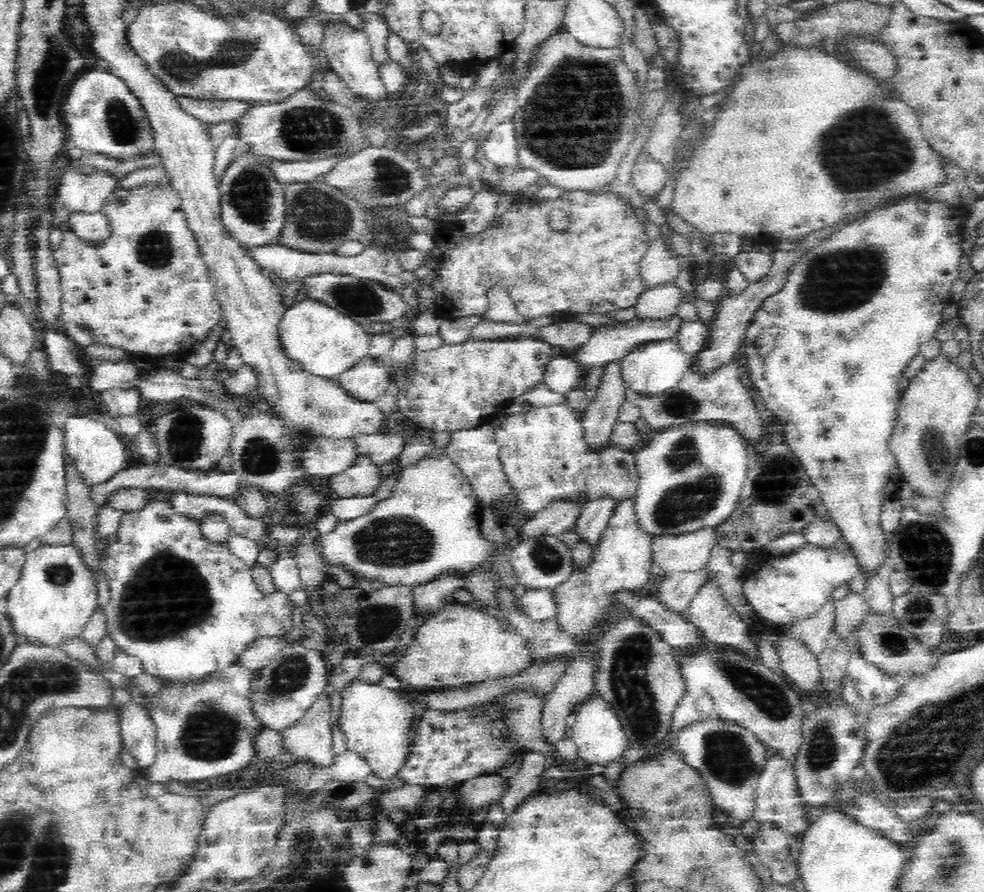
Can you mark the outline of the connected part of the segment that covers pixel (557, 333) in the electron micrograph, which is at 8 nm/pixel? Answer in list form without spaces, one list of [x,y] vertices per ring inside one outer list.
[[[558,322],[532,330],[532,336],[542,343],[548,343],[562,355],[574,356],[591,339],[594,329],[594,326],[587,323]]]

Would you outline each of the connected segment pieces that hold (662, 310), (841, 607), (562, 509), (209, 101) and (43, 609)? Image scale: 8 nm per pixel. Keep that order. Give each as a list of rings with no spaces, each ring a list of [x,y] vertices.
[[[674,283],[653,289],[646,289],[635,304],[638,318],[666,318],[677,314],[678,305],[683,302],[683,292]]]
[[[848,592],[842,600],[835,603],[836,607],[836,624],[835,629],[838,634],[841,634],[844,638],[849,638],[849,633],[856,628],[856,624],[860,622],[861,618],[866,613],[871,612],[868,601],[858,592]]]
[[[580,493],[576,498],[561,498],[542,508],[523,526],[519,539],[525,537],[558,536],[574,530],[579,522],[579,516],[588,502],[588,493]]]
[[[174,94],[178,107],[204,124],[234,121],[246,108],[256,104],[241,100],[222,100],[221,98],[192,98]]]
[[[74,541],[54,546],[53,544],[40,544],[31,550],[27,556],[25,566],[22,568],[20,578],[8,590],[4,611],[11,617],[15,633],[19,636],[18,642],[43,642],[50,646],[60,646],[64,638],[81,636],[83,629],[89,622],[98,604],[98,589],[96,589],[96,570],[88,567],[87,558],[84,557],[83,548]]]

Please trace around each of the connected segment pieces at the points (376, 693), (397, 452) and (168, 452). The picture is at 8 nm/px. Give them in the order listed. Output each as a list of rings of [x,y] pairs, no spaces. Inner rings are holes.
[[[358,678],[340,690],[342,709],[336,728],[346,736],[347,750],[360,755],[372,769],[372,773],[383,779],[394,778],[411,755],[411,748],[418,743],[415,724],[419,722],[416,708],[400,689],[371,685]]]
[[[379,432],[370,435],[357,435],[351,440],[355,443],[358,454],[370,457],[380,467],[399,460],[405,448],[403,434]]]
[[[200,405],[164,414],[156,418],[156,428],[151,426],[161,464],[198,471],[218,468],[219,461],[229,452],[232,428],[232,422],[222,412]]]

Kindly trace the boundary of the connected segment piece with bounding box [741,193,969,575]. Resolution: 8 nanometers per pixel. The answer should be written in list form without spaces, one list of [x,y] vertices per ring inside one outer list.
[[[914,193],[913,196],[908,196],[904,200],[900,199],[896,204],[890,204],[888,208],[872,210],[866,216],[858,218],[856,222],[838,228],[830,234],[828,240],[802,251],[800,256],[793,261],[792,268],[788,268],[788,272],[785,273],[784,284],[781,288],[772,296],[768,296],[760,304],[760,308],[753,313],[752,322],[741,343],[746,346],[750,378],[756,390],[766,402],[767,409],[782,423],[786,444],[801,463],[804,472],[808,474],[811,485],[817,492],[820,492],[828,515],[840,529],[841,536],[856,550],[856,559],[860,561],[861,571],[866,575],[880,567],[887,558],[884,547],[887,540],[880,526],[881,508],[884,501],[897,497],[901,482],[904,480],[896,457],[890,449],[897,416],[897,402],[902,392],[898,387],[898,382],[904,368],[910,364],[914,356],[918,355],[920,344],[935,338],[935,332],[941,325],[940,322],[943,322],[944,306],[954,302],[950,289],[960,276],[958,268],[960,268],[962,242],[964,241],[963,222],[968,216],[968,211],[968,204],[959,204],[959,201],[934,201],[923,196],[922,193]]]

